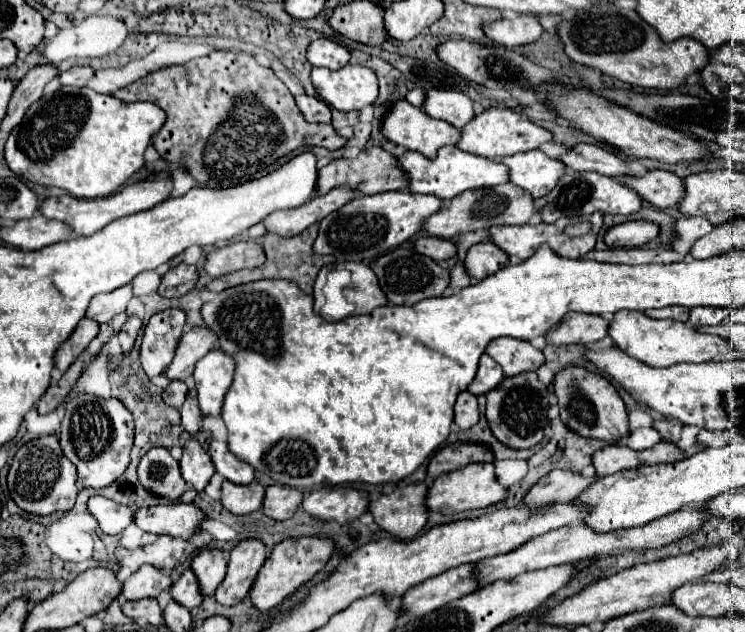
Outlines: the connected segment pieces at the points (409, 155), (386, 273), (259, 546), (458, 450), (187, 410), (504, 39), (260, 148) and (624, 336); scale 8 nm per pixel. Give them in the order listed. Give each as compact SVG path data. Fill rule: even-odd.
M457 146L439 148L439 152L433 160L425 158L419 152L405 152L403 156L399 156L399 164L401 164L403 170L407 170L407 176L411 180L411 184L409 184L411 192L435 194L443 200L451 200L465 190L491 188L491 186L509 182L509 168L505 164L495 162L495 160L487 160L487 158L481 158L481 156L473 156L469 152L459 150Z
M395 248L395 250L379 256L371 264L371 270L377 274L379 286L391 304L411 306L411 304L417 304L419 300L425 300L431 296L443 296L445 288L449 286L449 272L445 268L441 268L435 260L431 260L423 254L417 254L411 248Z
M257 538L241 540L231 550L227 576L215 590L217 602L223 606L233 606L241 602L249 594L265 558L267 558L267 548L261 540Z
M455 442L441 448L427 466L427 476L431 480L439 478L441 474L449 474L459 470L471 462L491 462L493 454L483 444L469 444L469 442Z
M187 378L185 384L189 386L189 392L187 392L187 400L181 408L181 422L183 422L183 428L191 434L195 434L199 428L201 428L201 412L197 410L197 392L195 392L195 386L193 386L193 380Z
M517 14L513 20L501 18L495 22L485 22L483 32L487 38L495 40L497 44L521 46L521 44L535 42L541 36L543 28L535 16Z
M219 50L183 66L161 68L113 92L113 96L125 102L147 100L165 110L167 120L151 144L167 162L179 164L189 170L199 184L209 182L209 186L235 186L259 178L273 170L273 162L301 146L337 150L349 142L339 136L331 124L309 124L273 70L243 52ZM249 104L261 106L261 112L249 114L249 110L245 110ZM257 120L261 128L257 128ZM273 120L279 126L277 132L271 126Z
M619 310L611 324L609 336L613 342L631 358L647 364L647 366L673 366L679 362L707 362L717 360L729 352L729 340L713 334L697 334L693 328L687 328L683 322L675 320L653 320L643 312L625 312Z

